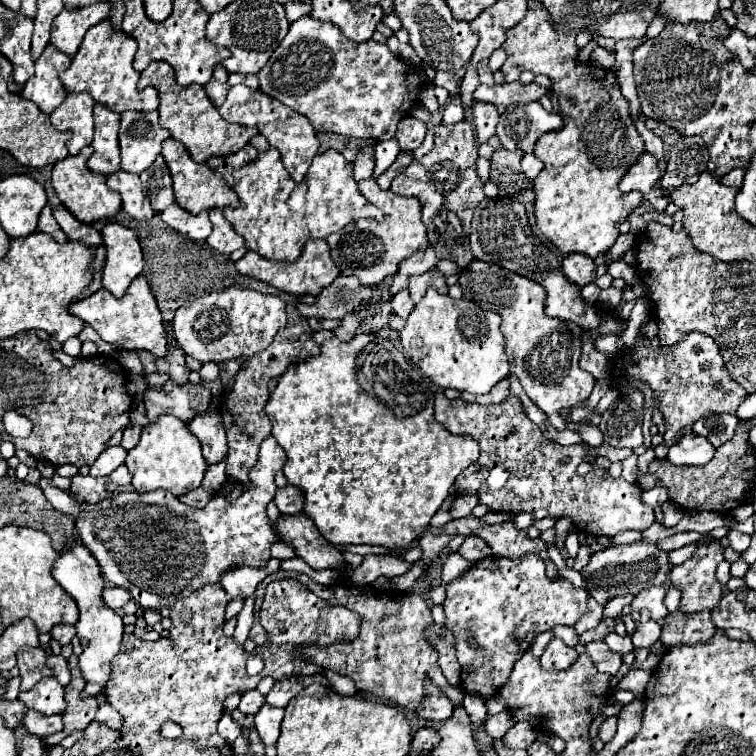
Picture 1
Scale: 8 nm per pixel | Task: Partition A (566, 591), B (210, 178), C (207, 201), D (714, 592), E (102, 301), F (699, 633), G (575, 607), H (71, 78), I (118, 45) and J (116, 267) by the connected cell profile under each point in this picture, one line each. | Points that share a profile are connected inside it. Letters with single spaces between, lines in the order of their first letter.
A G
B C
D
E
F
H I
J

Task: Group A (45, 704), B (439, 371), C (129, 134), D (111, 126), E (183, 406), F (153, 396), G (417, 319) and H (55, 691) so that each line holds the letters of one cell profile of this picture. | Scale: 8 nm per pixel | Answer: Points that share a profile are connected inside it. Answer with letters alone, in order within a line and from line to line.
A H
B G
C
D
E F

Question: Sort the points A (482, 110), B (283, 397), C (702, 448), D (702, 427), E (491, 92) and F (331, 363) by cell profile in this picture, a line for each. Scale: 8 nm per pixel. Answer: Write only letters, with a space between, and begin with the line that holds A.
A
B F
C
D
E

